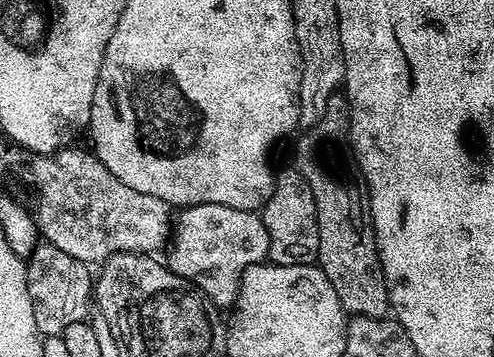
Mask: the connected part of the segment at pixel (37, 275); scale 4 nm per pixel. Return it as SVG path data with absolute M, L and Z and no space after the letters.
M40 243L32 250L26 268L32 310L43 322L45 334L59 334L65 325L78 323L89 316L88 308L94 305L94 273L88 270L91 268L85 262L74 259L74 255L66 255L66 251L58 247Z

